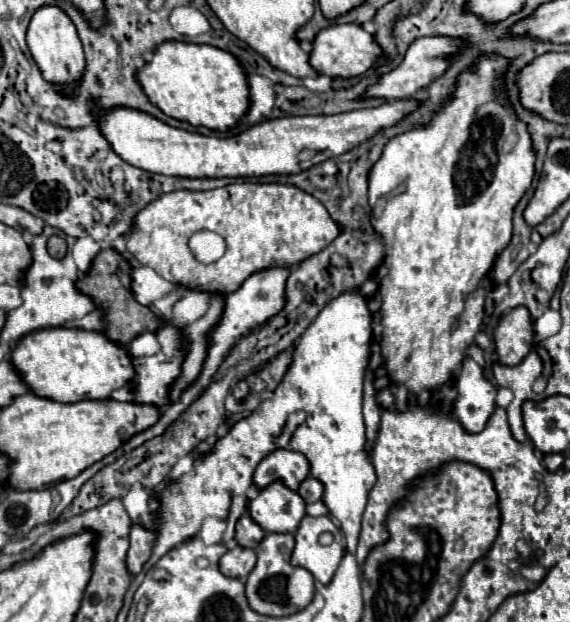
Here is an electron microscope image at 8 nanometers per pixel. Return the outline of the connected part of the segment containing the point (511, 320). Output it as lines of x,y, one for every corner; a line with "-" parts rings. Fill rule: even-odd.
524,306
510,310
498,324
494,332
496,352
502,364
520,364
534,346
534,326
530,312

